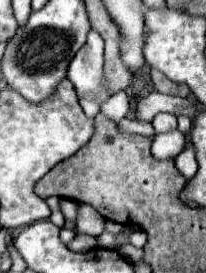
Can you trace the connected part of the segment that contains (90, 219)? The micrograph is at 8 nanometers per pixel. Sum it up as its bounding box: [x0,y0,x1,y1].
[76,204,104,236]

